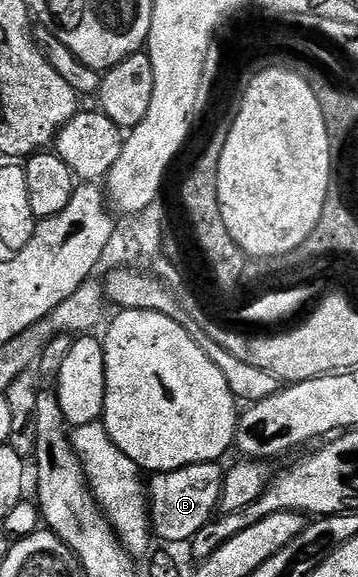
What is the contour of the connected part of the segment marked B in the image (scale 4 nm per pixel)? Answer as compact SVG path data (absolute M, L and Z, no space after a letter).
M219 462L195 463L182 469L162 471L151 476L146 486L148 518L152 524L152 534L161 544L184 543L210 523L220 506L220 491L223 489L224 475Z

